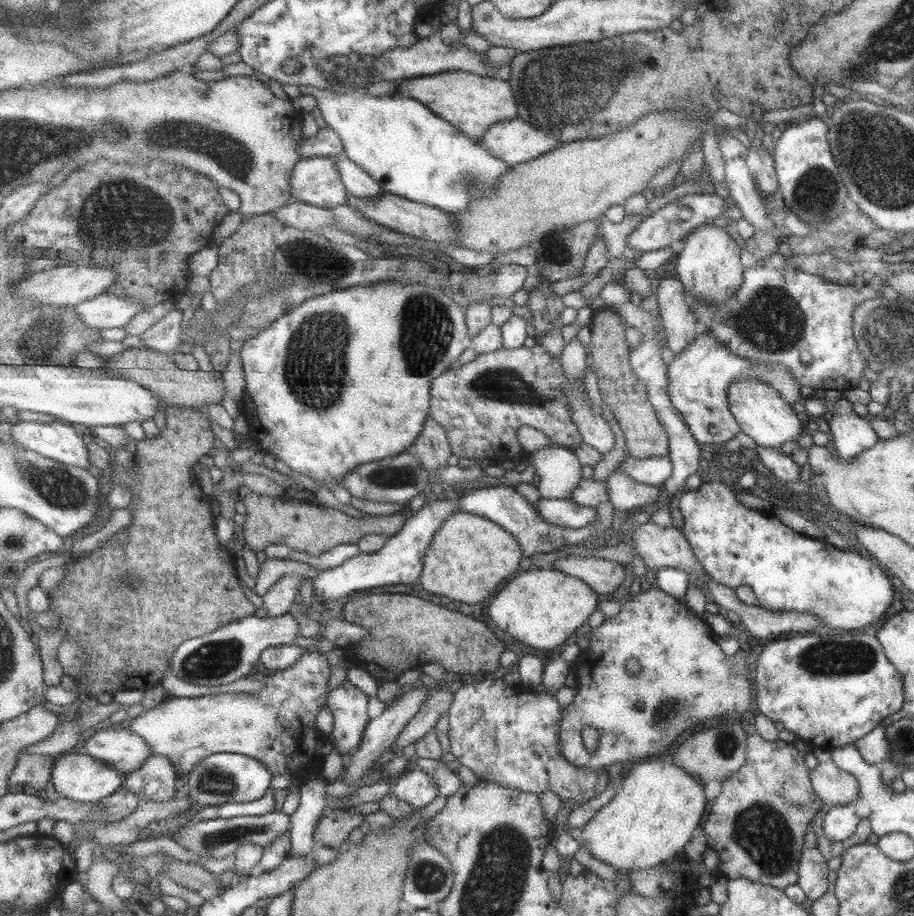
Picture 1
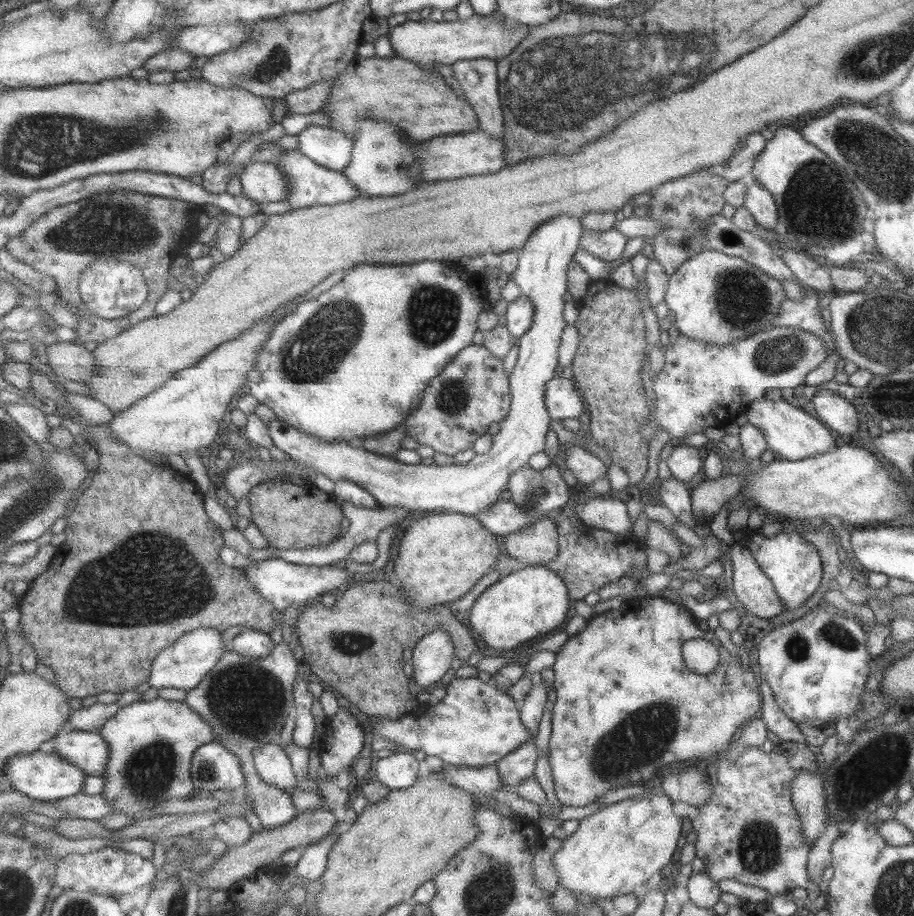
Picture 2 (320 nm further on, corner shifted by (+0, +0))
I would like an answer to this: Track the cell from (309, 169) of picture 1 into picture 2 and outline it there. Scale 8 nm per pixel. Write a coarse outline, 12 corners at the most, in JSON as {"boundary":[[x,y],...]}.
{"boundary":[[251,161],[244,195],[259,203],[289,200],[289,179],[272,162]]}

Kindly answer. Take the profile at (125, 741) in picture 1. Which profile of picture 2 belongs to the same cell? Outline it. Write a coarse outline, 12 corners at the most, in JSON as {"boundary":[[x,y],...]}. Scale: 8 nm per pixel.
{"boundary":[[69,730],[53,753],[85,774],[104,776],[109,743],[98,732]]}

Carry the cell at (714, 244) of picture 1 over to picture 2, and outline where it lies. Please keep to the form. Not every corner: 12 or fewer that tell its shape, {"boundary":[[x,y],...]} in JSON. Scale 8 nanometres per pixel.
{"boundary":[[706,248],[668,276],[680,334],[715,346],[771,327],[759,267]]}

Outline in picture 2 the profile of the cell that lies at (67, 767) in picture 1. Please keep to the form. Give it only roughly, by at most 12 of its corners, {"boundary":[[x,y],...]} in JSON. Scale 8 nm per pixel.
{"boundary":[[60,754],[13,756],[11,789],[35,801],[81,794],[85,774]]}

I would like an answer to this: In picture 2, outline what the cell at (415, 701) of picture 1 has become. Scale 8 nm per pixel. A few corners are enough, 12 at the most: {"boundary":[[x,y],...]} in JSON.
{"boundary":[[428,632],[413,651],[420,689],[448,680],[458,668],[454,638]]}

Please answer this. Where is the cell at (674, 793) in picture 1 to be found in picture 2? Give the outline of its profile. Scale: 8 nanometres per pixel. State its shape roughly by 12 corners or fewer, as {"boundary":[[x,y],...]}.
{"boundary":[[645,790],[578,821],[557,883],[605,899],[670,861],[681,819]]}

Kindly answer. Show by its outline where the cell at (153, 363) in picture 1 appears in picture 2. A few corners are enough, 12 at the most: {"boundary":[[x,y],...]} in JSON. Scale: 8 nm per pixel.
{"boundary":[[76,342],[46,347],[59,377],[86,382],[98,373],[94,354]]}

